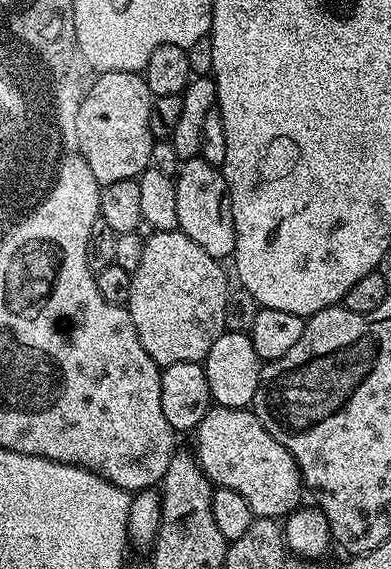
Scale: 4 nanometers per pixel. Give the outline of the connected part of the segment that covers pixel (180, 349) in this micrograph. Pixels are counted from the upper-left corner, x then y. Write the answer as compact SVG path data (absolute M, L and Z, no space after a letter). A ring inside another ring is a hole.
M176 230L155 231L145 240L141 263L137 271L131 274L133 288L129 291L129 303L125 308L133 319L133 327L137 327L141 347L149 351L159 366L206 361L209 347L213 347L213 343L217 343L217 339L228 328L227 273L219 265L222 264L216 258L205 255L205 251L201 251L193 239Z

